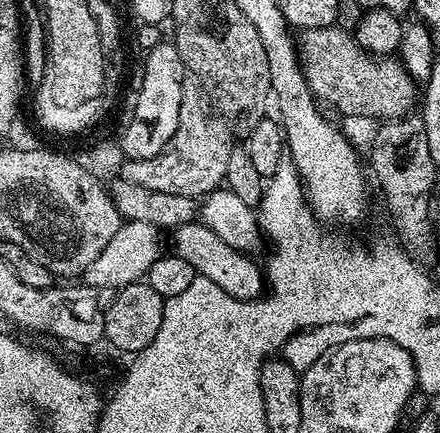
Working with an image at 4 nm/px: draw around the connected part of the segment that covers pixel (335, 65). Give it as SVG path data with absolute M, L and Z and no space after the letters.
M329 25L327 27L321 28L312 28L306 29L299 38L299 52L301 48L301 69L303 73L303 80L304 83L309 87L310 93L320 102L320 103L327 103L331 107L335 108L337 111L341 112L343 115L349 118L377 118L379 122L386 122L386 121L402 121L404 118L408 117L413 109L416 109L419 104L419 99L421 96L420 89L417 87L415 88L416 81L409 75L405 70L404 67L400 64L398 59L391 59L391 58L379 58L375 60L366 49L362 48L362 46L356 40L356 37L349 31L349 33L343 29L341 26L338 25Z

